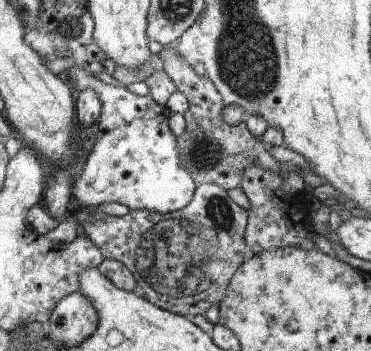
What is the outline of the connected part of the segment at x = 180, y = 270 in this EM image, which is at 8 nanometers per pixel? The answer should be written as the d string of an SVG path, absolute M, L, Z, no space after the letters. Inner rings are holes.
M206 183L197 186L193 201L176 213L160 214L148 209L136 209L123 217L116 217L106 215L97 208L70 207L84 232L100 247L105 258L123 262L135 274L137 284L150 302L186 317L204 315L208 308L220 306L230 281L244 262L242 256L249 252L245 239L249 211L236 204L230 198L228 190L219 184Z

